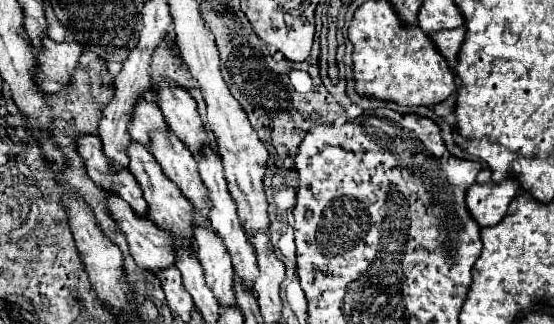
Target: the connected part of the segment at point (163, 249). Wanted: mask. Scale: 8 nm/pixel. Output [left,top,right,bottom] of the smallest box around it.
[107,191,175,271]

